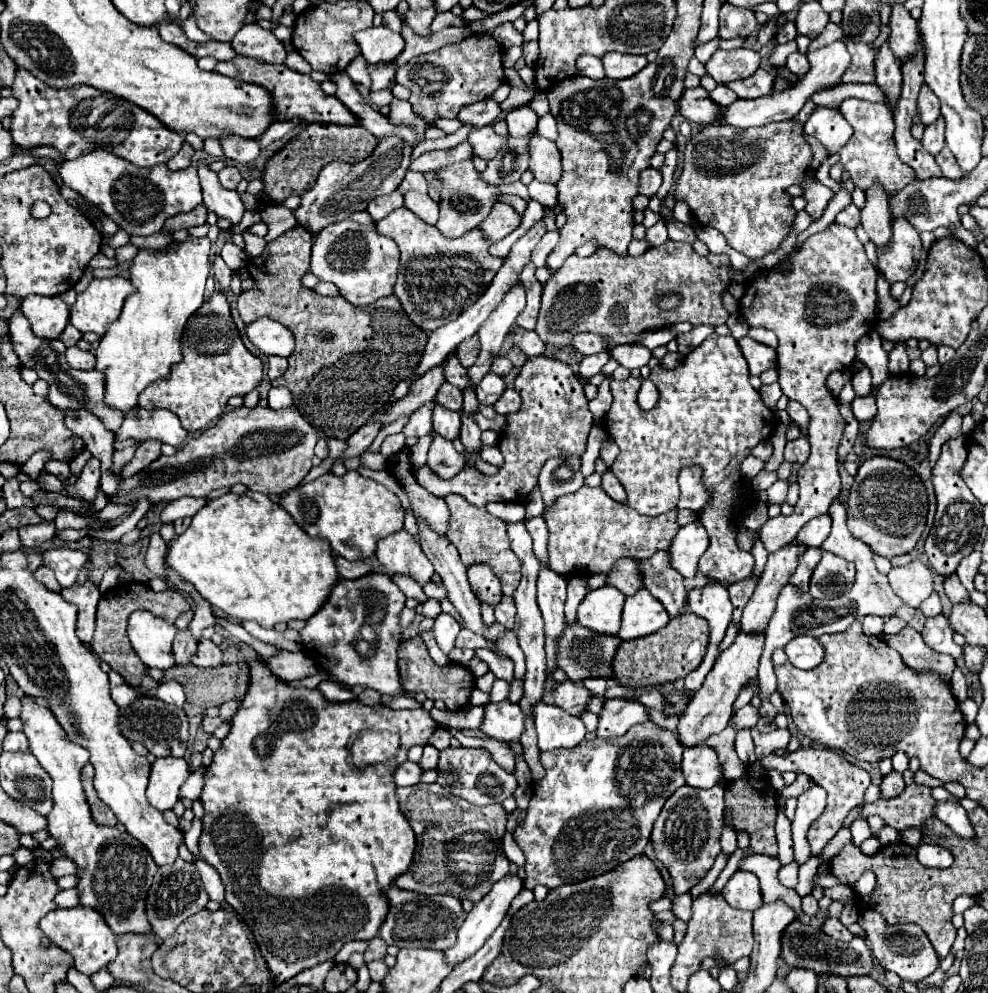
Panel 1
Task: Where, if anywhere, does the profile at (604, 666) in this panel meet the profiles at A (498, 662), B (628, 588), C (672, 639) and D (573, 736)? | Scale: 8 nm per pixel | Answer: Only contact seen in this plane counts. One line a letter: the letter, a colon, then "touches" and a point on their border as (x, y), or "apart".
A: apart
B: apart
C: touches (613, 658)
D: apart

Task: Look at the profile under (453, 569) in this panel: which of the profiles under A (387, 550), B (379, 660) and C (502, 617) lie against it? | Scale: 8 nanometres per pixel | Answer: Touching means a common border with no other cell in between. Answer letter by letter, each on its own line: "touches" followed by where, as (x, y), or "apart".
A: touches (427, 557)
B: apart
C: touches (501, 624)

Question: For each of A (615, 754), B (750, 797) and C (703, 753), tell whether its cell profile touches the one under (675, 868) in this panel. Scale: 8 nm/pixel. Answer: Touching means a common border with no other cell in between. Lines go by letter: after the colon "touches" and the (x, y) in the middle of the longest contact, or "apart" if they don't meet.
A: touches (662, 807)
B: touches (723, 801)
C: touches (700, 788)

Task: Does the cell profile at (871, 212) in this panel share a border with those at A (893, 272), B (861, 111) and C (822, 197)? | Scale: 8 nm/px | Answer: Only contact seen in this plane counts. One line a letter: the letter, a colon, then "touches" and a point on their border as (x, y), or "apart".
A: touches (890, 236)
B: touches (881, 187)
C: apart

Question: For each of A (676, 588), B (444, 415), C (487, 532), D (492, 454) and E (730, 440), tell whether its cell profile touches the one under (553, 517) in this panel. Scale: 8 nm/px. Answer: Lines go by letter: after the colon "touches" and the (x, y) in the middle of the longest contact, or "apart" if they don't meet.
A: touches (652, 555)
B: apart
C: apart
D: apart
E: touches (648, 514)

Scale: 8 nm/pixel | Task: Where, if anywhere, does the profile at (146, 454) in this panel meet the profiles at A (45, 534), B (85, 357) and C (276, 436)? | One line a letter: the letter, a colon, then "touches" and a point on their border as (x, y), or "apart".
A: apart
B: apart
C: touches (142, 470)

